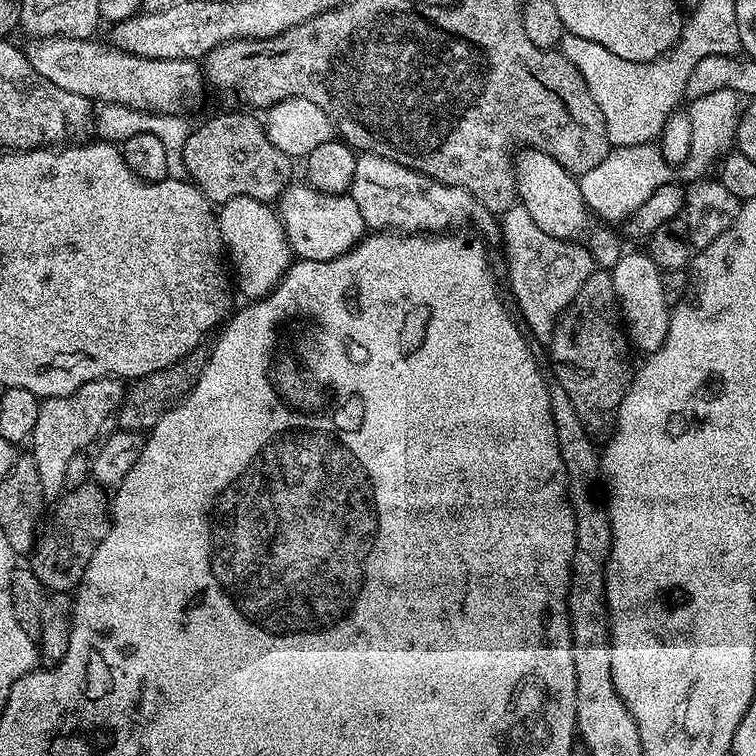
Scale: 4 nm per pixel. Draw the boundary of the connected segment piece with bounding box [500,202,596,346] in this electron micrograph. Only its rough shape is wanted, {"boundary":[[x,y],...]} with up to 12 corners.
{"boundary":[[518,202],[501,215],[510,290],[544,346],[596,263]]}

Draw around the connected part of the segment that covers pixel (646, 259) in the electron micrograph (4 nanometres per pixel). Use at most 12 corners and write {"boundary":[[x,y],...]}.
{"boundary":[[646,252],[610,270],[629,343],[660,348],[670,307],[661,269]]}

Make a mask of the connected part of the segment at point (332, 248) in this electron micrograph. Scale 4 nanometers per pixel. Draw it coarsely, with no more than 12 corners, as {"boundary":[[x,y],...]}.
{"boundary":[[307,182],[280,195],[278,213],[299,259],[326,262],[366,235],[351,194]]}

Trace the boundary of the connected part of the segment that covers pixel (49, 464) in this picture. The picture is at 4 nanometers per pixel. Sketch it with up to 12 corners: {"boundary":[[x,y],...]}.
{"boundary":[[103,376],[41,399],[30,437],[45,501],[91,449],[124,401]]}

